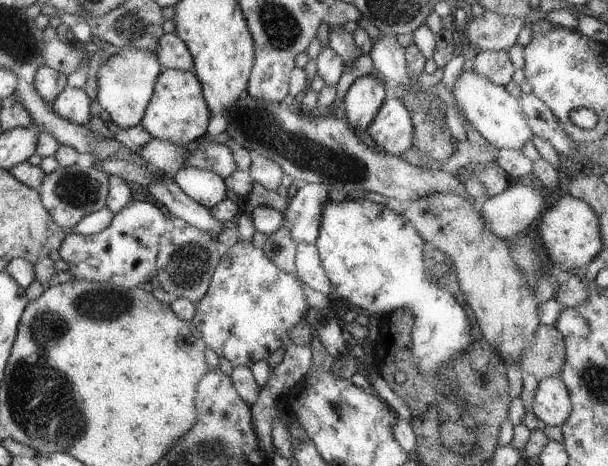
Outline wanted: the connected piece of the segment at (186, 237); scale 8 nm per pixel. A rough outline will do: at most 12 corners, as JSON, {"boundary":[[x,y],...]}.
{"boundary":[[195,227],[161,237],[161,289],[205,297],[222,247]]}

